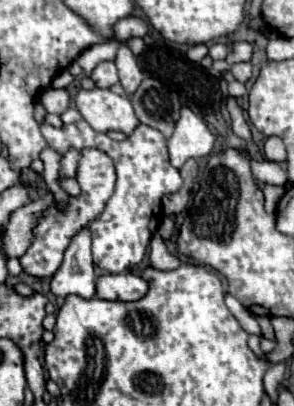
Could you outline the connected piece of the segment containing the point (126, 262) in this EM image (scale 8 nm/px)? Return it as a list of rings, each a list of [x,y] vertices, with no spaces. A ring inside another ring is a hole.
[[[86,121],[58,128],[45,123],[41,125],[41,132],[47,144],[61,156],[71,147],[94,147],[112,157],[118,177],[116,189],[102,215],[98,215],[90,227],[94,265],[108,273],[122,273],[124,269],[138,265],[144,259],[152,233],[158,229],[158,223],[162,219],[162,197],[182,187],[182,177],[168,161],[166,137],[152,127],[138,125],[130,137],[124,141],[114,141],[106,133],[94,131]]]

